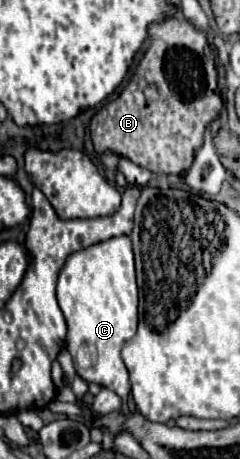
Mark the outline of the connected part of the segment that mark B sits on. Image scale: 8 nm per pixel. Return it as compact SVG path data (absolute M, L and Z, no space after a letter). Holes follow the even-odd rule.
M165 18L161 22L149 24L149 48L139 60L129 84L121 90L121 94L107 102L89 124L95 152L115 152L153 174L179 174L187 170L195 158L195 152L203 144L203 132L209 122L215 120L219 110L223 108L219 88L217 88L217 70L215 70L215 52L207 42L207 34L195 30L185 18ZM145 84L153 84L157 88L157 96L149 102L145 96Z

